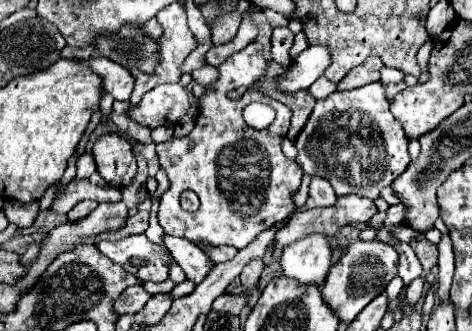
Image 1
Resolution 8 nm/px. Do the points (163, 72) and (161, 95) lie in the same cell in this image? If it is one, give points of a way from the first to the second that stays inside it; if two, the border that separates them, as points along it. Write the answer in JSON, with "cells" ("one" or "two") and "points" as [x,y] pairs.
{"cells":"two","points":[[131,105],[140,105],[141,97],[144,97],[145,93],[150,92],[156,86],[179,82]]}

